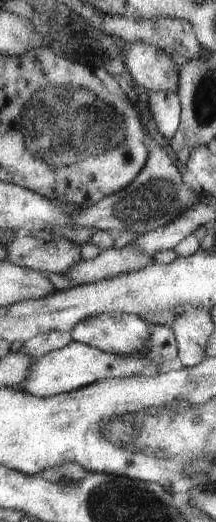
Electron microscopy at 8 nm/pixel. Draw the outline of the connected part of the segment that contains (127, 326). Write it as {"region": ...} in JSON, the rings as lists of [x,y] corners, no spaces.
{"region":[[[112,311],[79,320],[69,333],[72,341],[124,356],[145,349],[149,328],[138,315]]]}

